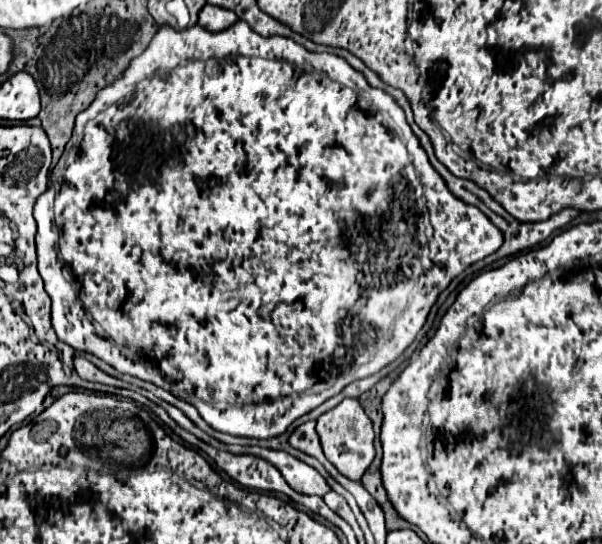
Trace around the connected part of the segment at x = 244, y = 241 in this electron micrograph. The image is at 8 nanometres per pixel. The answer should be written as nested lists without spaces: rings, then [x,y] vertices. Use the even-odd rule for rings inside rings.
[[[237,20],[233,26],[229,26],[227,30],[221,30],[221,32],[203,30],[199,24],[189,26],[185,30],[173,30],[169,24],[159,26],[157,34],[149,42],[149,46],[143,50],[143,54],[133,58],[129,62],[129,66],[111,84],[107,84],[103,90],[99,90],[95,100],[87,108],[89,110],[81,110],[75,116],[73,134],[71,134],[67,146],[65,146],[63,156],[59,158],[57,166],[50,173],[51,186],[38,197],[33,210],[33,216],[37,223],[37,233],[35,235],[37,268],[43,282],[45,282],[45,290],[51,298],[53,330],[55,330],[57,338],[61,342],[69,344],[71,348],[81,350],[81,352],[89,352],[89,354],[101,358],[103,362],[107,362],[109,366],[113,366],[117,372],[153,382],[155,386],[161,386],[161,388],[169,390],[179,400],[185,400],[185,402],[193,404],[199,410],[201,418],[213,430],[219,430],[219,432],[227,432],[227,434],[243,436],[243,438],[259,438],[259,440],[281,436],[291,426],[293,420],[297,420],[299,416],[315,410],[325,400],[339,394],[347,384],[351,384],[355,380],[361,380],[361,378],[367,378],[367,376],[379,372],[381,368],[389,366],[415,340],[417,332],[423,328],[423,324],[429,316],[431,306],[435,304],[437,296],[449,286],[449,282],[453,278],[457,278],[467,266],[471,266],[471,264],[479,262],[481,258],[493,254],[503,244],[503,232],[477,206],[471,206],[471,204],[467,204],[467,202],[463,202],[463,200],[459,200],[451,194],[451,190],[447,188],[441,174],[437,174],[437,170],[433,170],[433,166],[429,164],[425,150],[407,124],[403,108],[385,90],[369,86],[365,76],[361,72],[357,72],[353,66],[349,66],[349,62],[341,56],[335,56],[335,54],[329,54],[329,52],[309,52],[307,48],[303,48],[295,40],[283,38],[283,36],[263,38],[261,34],[255,34],[255,30],[251,30],[251,26],[247,26],[247,22],[241,22],[241,20]],[[409,234],[421,234],[423,240],[427,240],[425,236],[429,236],[429,250],[423,256],[423,264],[421,264],[421,240],[409,240],[411,238]],[[409,266],[413,270],[417,270],[421,266],[421,270],[417,270],[417,272],[411,270],[411,274],[409,272],[405,274],[405,270]],[[99,326],[103,328],[105,334],[95,332],[95,328],[99,328]]]

